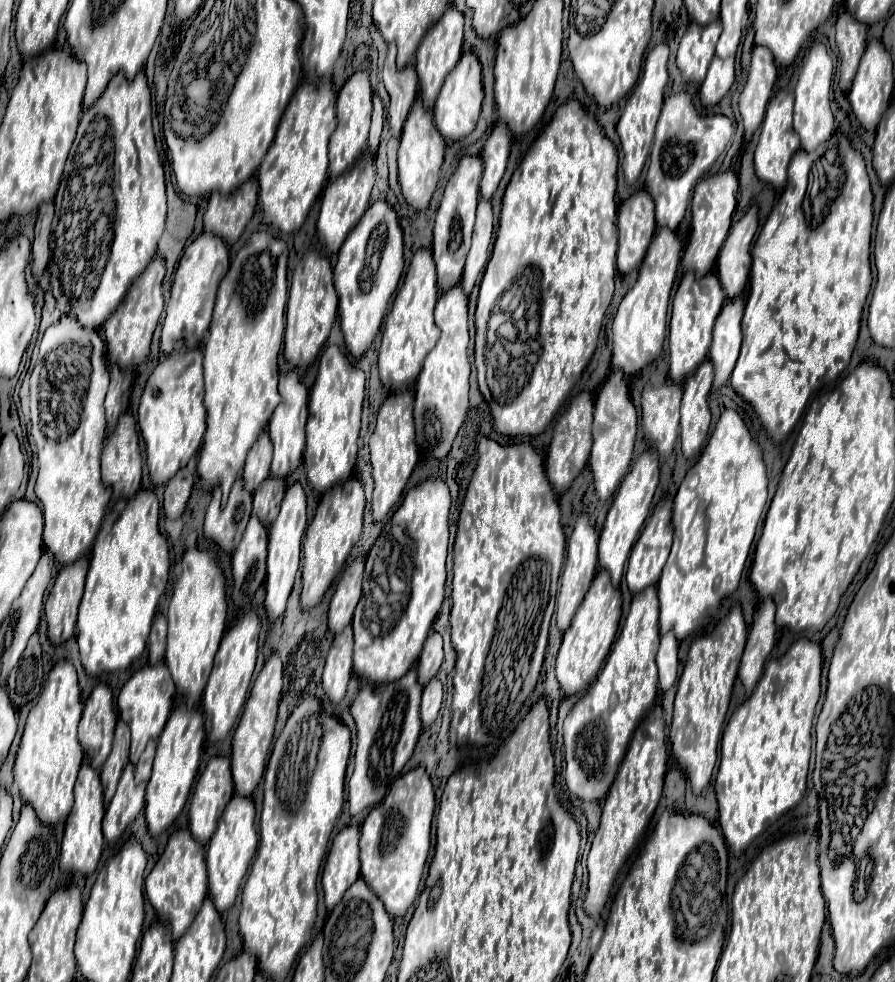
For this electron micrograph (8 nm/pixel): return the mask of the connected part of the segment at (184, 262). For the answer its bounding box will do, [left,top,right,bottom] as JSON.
[161,233,229,353]

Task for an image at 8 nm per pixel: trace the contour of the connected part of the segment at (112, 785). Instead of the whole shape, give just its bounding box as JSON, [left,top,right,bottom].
[101,719,129,803]

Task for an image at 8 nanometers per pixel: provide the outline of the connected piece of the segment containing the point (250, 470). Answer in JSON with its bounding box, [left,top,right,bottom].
[243,431,273,493]

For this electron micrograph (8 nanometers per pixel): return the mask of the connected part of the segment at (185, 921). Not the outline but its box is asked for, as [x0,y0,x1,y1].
[145,829,207,941]

